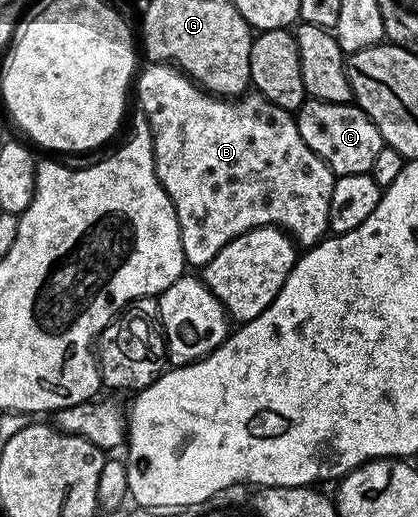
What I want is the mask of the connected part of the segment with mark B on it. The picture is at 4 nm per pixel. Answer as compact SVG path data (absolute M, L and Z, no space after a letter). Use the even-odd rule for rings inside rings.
M150 61L145 65L147 67L143 71L141 68L136 75L138 103L142 106L139 108L150 126L158 180L162 188L168 193L174 206L180 229L182 252L191 268L193 266L195 269L205 267L208 261L212 261L212 257L216 257L216 253L220 253L220 249L224 249L224 245L228 245L228 241L232 241L257 227L281 227L302 249L309 249L327 238L330 231L328 205L332 205L332 189L336 176L328 169L328 165L324 165L324 161L320 161L320 157L316 157L316 153L312 153L312 149L308 149L308 145L304 145L304 137L300 137L298 120L291 112L280 109L280 105L272 105L272 101L268 101L264 96L257 93L247 93L234 98L212 95L210 92L202 90L181 67L169 61L164 63Z

